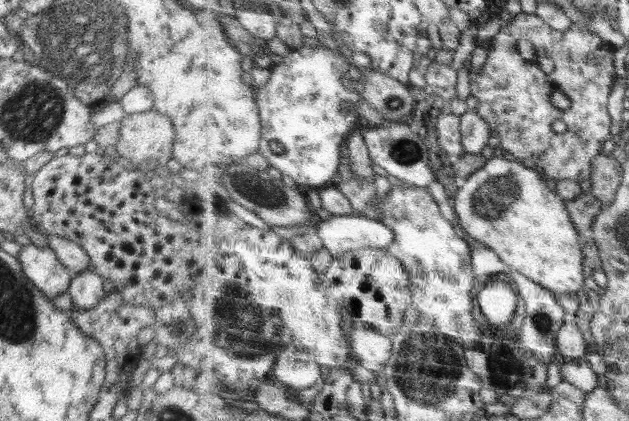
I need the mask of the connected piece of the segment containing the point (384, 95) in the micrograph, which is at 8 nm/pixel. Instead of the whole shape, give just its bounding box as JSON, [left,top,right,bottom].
[361,66,419,124]

